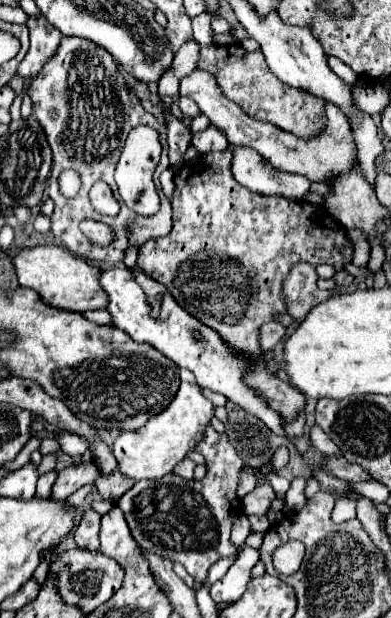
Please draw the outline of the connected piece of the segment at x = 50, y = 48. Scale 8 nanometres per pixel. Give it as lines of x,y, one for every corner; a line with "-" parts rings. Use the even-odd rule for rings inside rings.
30,17
26,27
30,29
30,51
18,67
18,75
32,77
38,75
42,65
56,53
60,45
60,31
52,27
44,17

